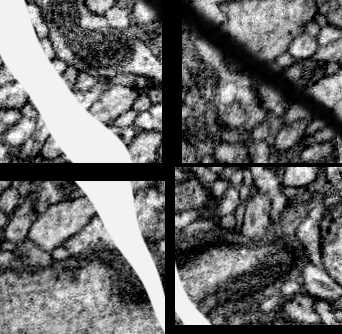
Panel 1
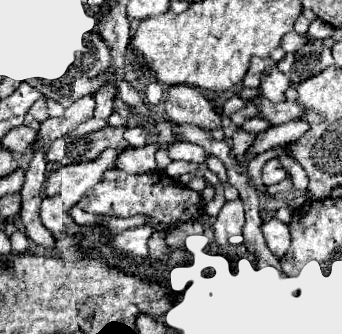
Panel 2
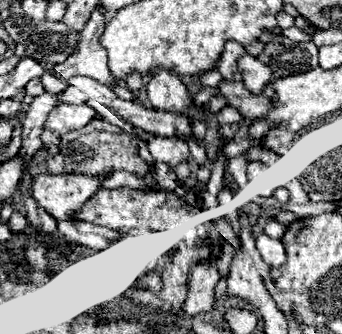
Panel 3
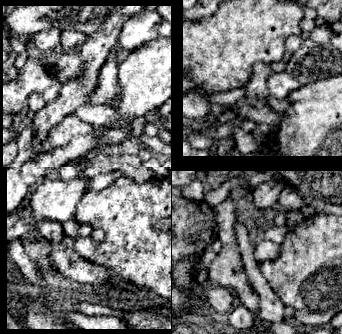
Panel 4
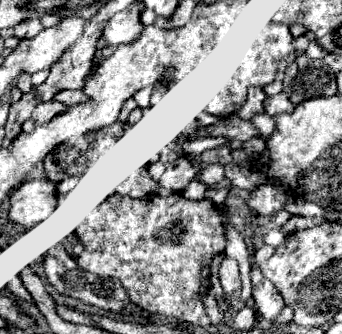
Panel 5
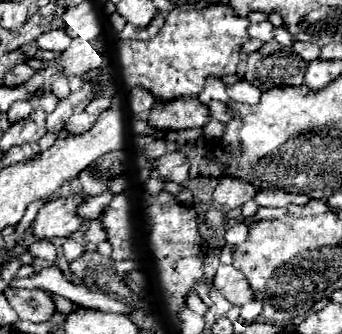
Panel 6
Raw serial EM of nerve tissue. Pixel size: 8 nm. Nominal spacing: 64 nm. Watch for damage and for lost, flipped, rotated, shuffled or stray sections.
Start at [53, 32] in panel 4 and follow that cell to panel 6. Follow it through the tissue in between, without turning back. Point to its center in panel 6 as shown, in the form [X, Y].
[58, 41]

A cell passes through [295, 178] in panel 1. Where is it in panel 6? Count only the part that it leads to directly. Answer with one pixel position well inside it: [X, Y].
[232, 192]

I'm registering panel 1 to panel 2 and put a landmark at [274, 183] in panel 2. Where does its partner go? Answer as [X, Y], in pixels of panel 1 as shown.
[301, 183]

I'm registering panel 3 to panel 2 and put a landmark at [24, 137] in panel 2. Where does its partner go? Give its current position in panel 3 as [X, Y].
[21, 110]

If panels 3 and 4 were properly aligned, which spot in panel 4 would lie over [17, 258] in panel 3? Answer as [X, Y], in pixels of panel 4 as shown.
[24, 259]

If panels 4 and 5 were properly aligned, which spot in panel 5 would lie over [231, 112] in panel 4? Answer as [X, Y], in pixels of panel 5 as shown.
[229, 134]

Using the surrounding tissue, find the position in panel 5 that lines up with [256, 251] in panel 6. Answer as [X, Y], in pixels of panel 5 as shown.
[285, 261]

